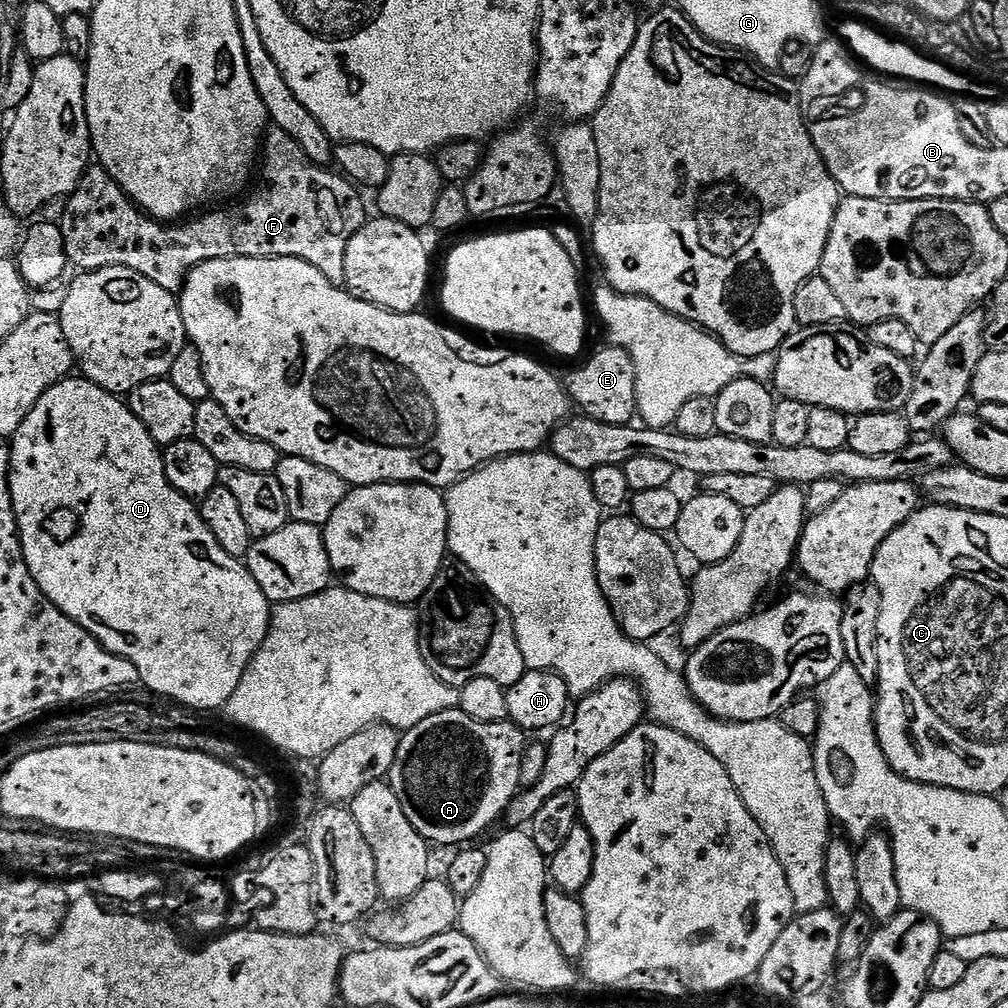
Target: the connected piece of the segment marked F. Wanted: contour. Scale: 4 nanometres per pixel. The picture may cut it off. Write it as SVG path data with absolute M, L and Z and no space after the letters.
M288 135L279 138L281 140L267 145L266 156L268 152L269 160L264 168L264 189L257 196L250 197L237 208L228 208L225 212L208 210L205 216L197 215L192 218L197 220L189 219L187 222L171 224L152 219L126 195L120 183L102 166L89 167L79 188L67 197L68 209L62 219L69 265L85 272L122 266L150 278L150 282L158 282L162 290L179 294L184 291L184 282L189 274L204 262L220 260L223 256L289 256L310 262L310 266L317 268L331 284L343 285L346 246L350 246L350 238L354 238L356 231L366 222L361 189L343 175L335 176L330 172L332 170L315 164L304 155L300 144Z

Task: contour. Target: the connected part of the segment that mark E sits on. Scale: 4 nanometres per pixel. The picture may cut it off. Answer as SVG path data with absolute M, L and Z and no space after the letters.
M604 346L581 368L576 368L566 376L566 387L571 399L582 407L594 420L607 424L632 424L637 419L636 411L636 366L634 358L625 348Z

